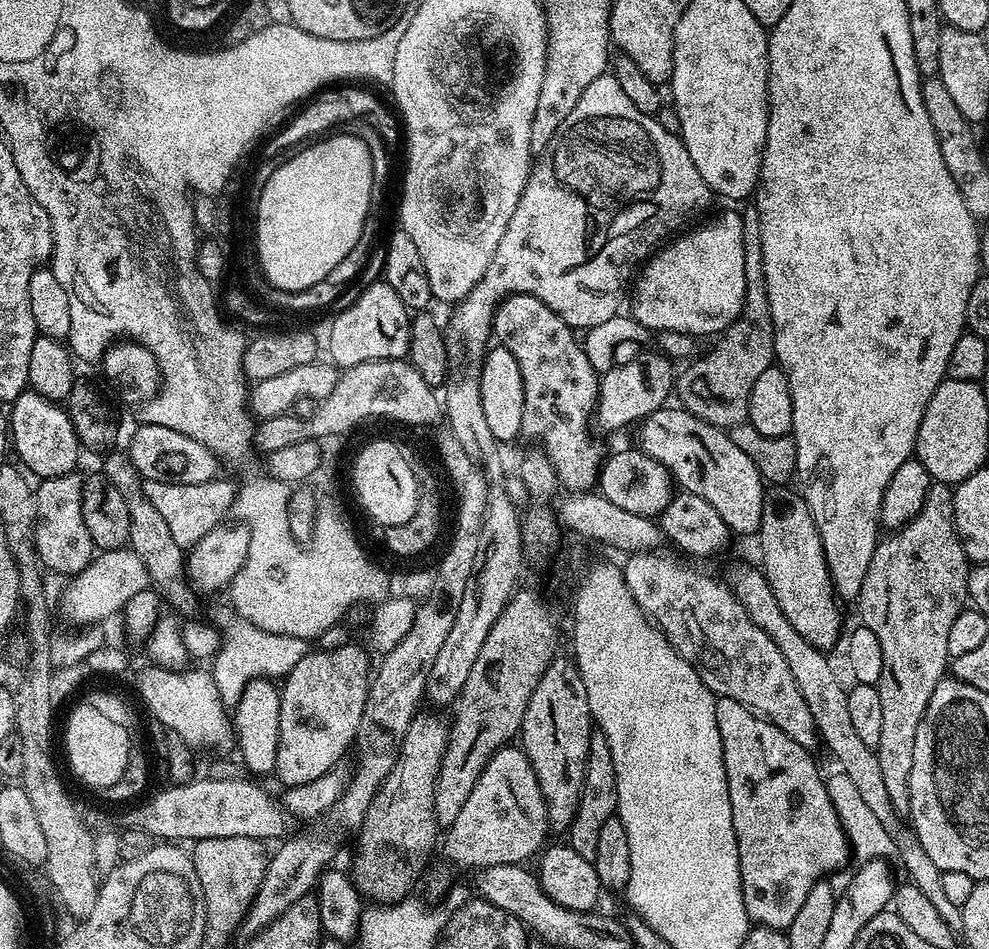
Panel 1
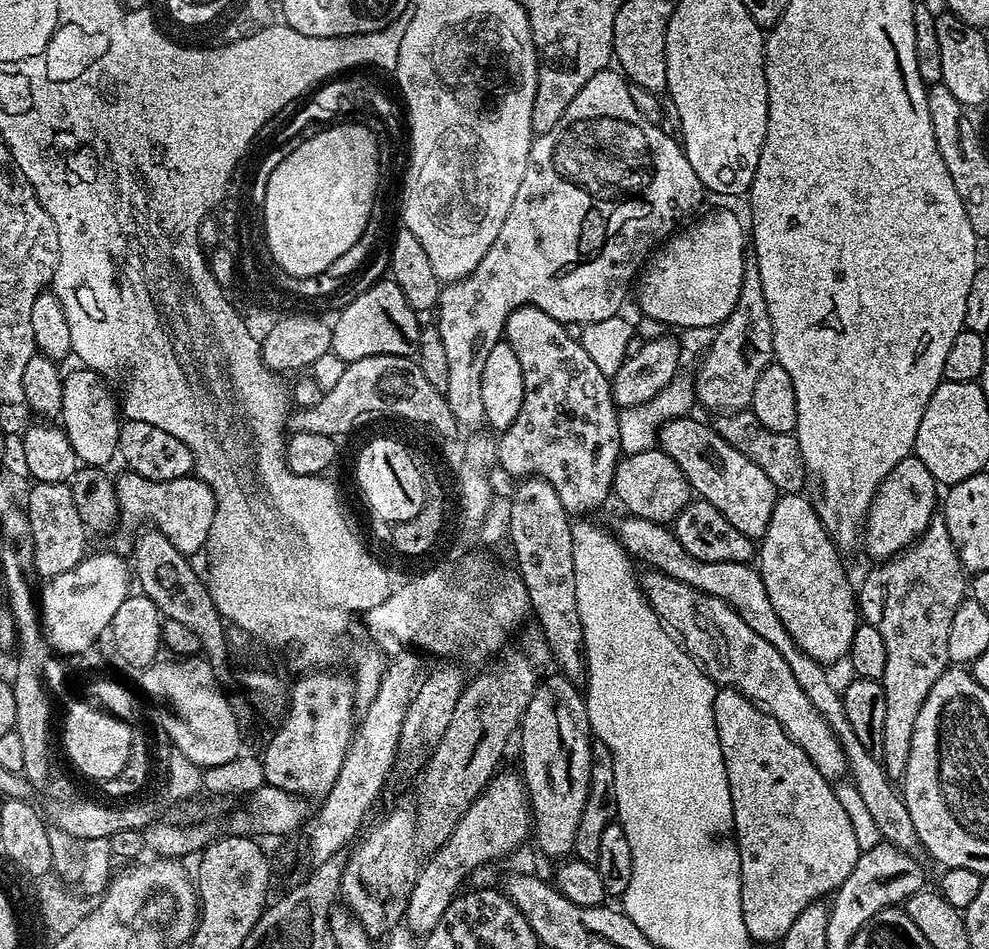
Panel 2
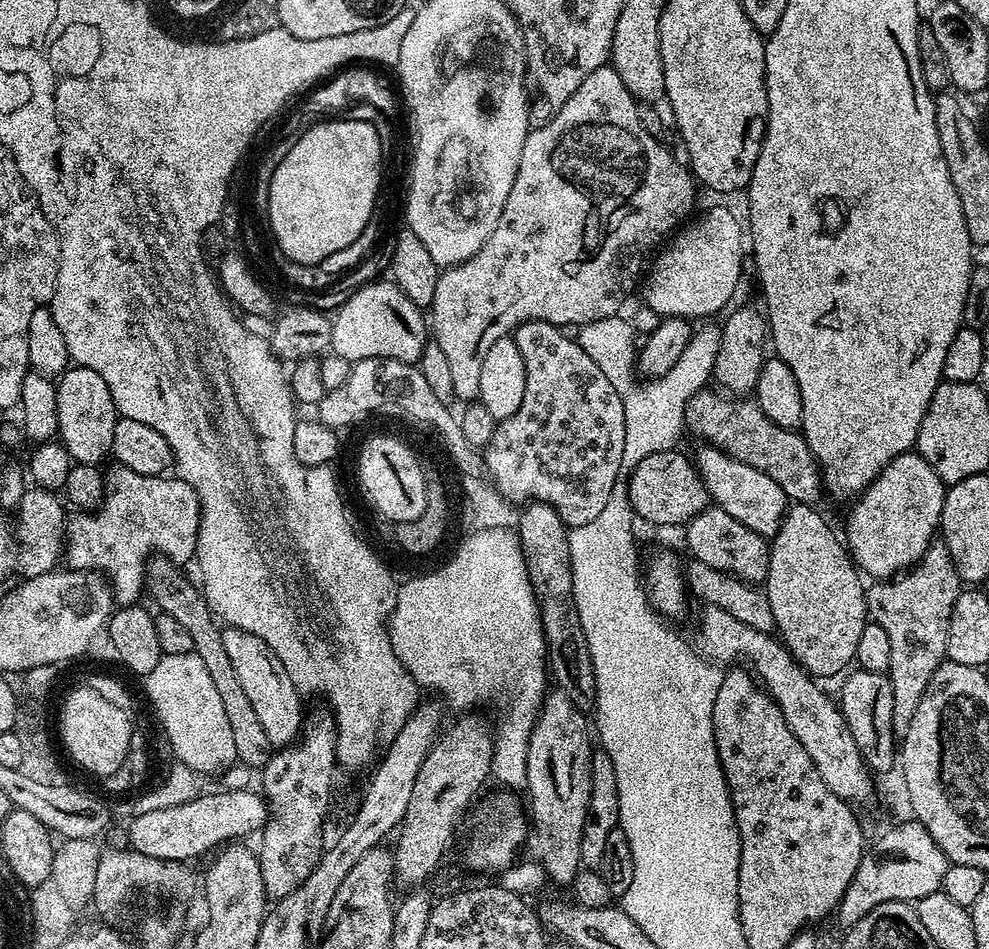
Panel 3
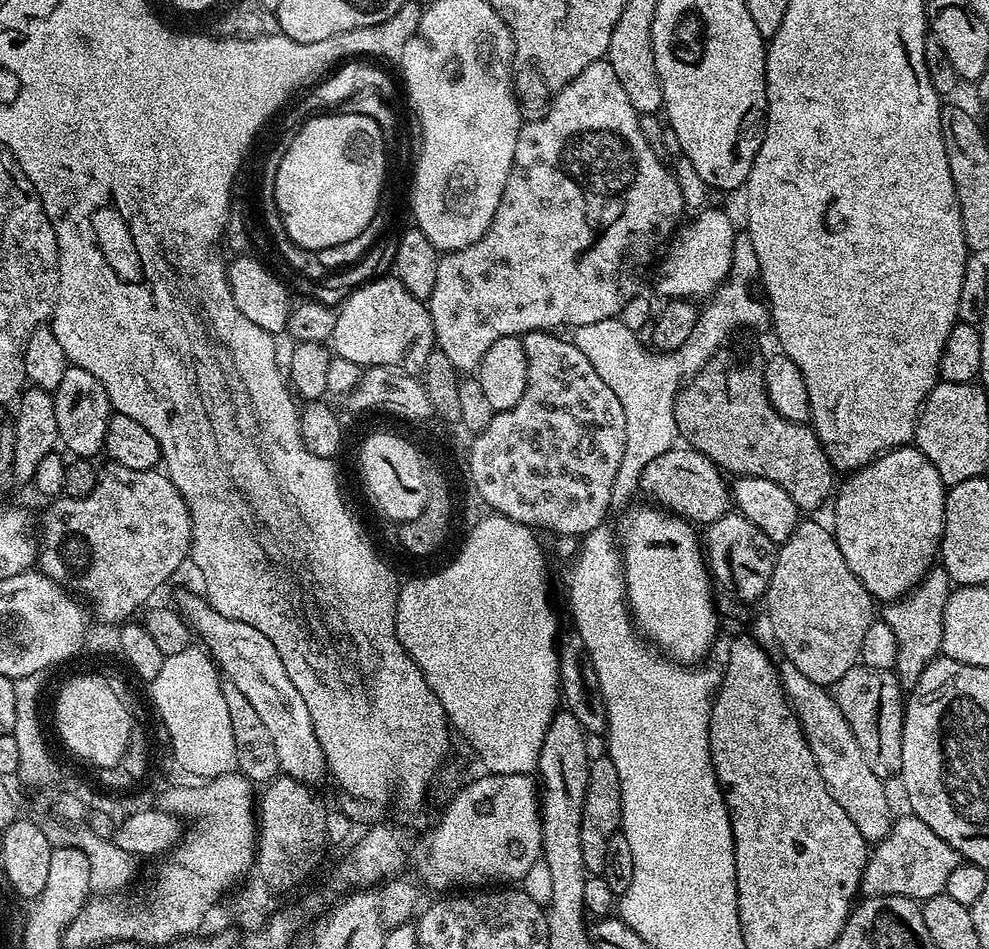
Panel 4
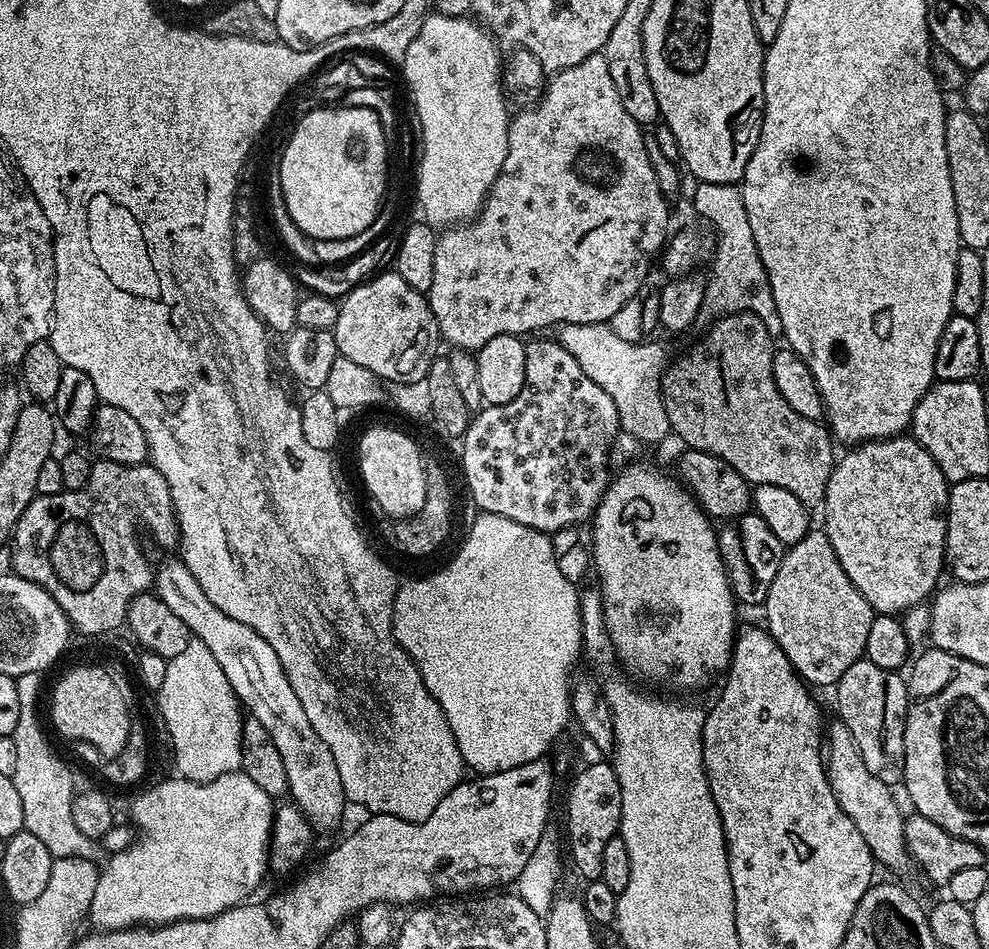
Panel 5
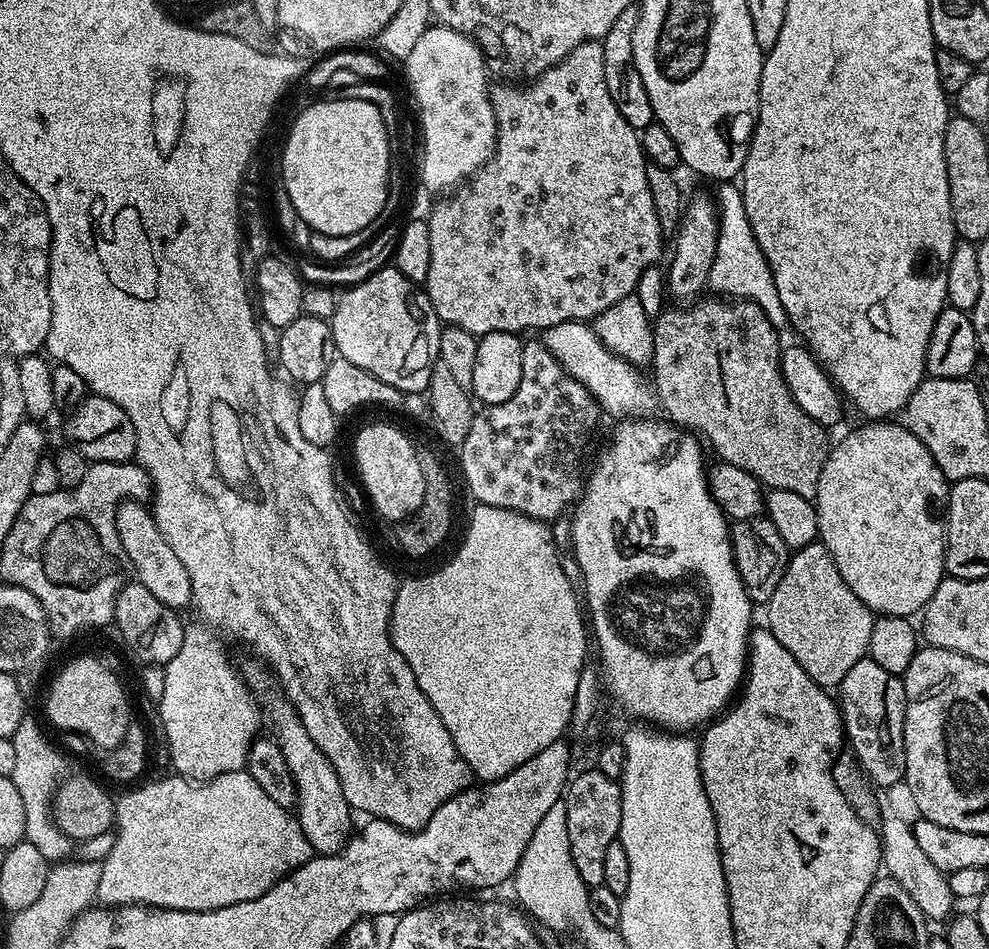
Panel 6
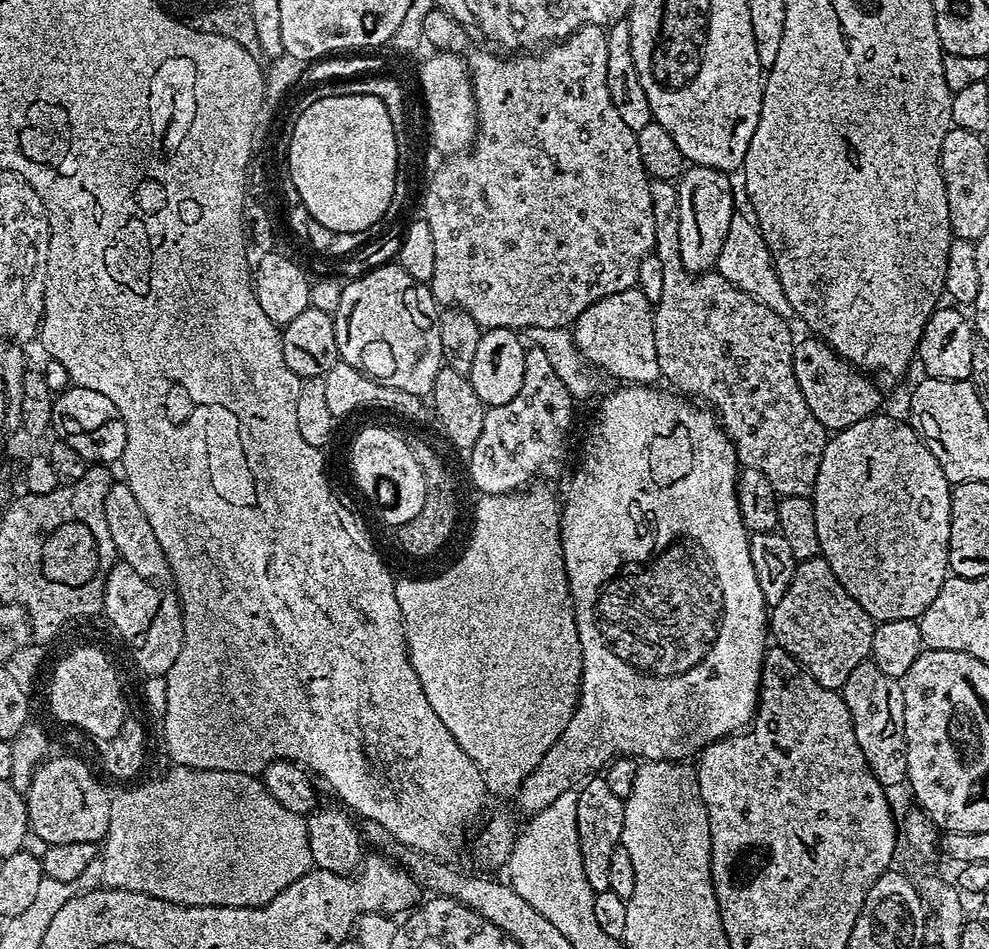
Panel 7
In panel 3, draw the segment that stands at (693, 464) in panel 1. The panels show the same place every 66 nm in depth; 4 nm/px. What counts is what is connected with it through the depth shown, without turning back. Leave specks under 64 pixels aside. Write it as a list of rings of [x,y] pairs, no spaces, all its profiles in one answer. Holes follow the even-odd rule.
[[[701,443],[700,449],[694,455],[694,463],[702,482],[706,486],[711,503],[717,508],[726,510],[730,518],[742,522],[754,534],[771,538],[778,534],[784,513],[790,507],[788,496],[770,478],[770,474],[762,474],[762,470],[754,470],[754,466],[746,466],[746,462],[738,462],[730,458],[713,444]]]

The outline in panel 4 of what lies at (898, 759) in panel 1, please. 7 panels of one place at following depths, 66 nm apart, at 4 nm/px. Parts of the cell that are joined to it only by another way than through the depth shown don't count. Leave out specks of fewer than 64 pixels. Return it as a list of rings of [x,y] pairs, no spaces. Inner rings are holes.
[[[933,567],[932,571],[920,581],[916,587],[897,600],[887,601],[883,605],[882,618],[890,630],[894,630],[894,638],[898,642],[898,658],[896,659],[896,679],[900,687],[910,690],[918,682],[922,670],[926,670],[929,662],[941,655],[942,646],[942,618],[948,593],[950,581],[948,573],[943,567]]]

